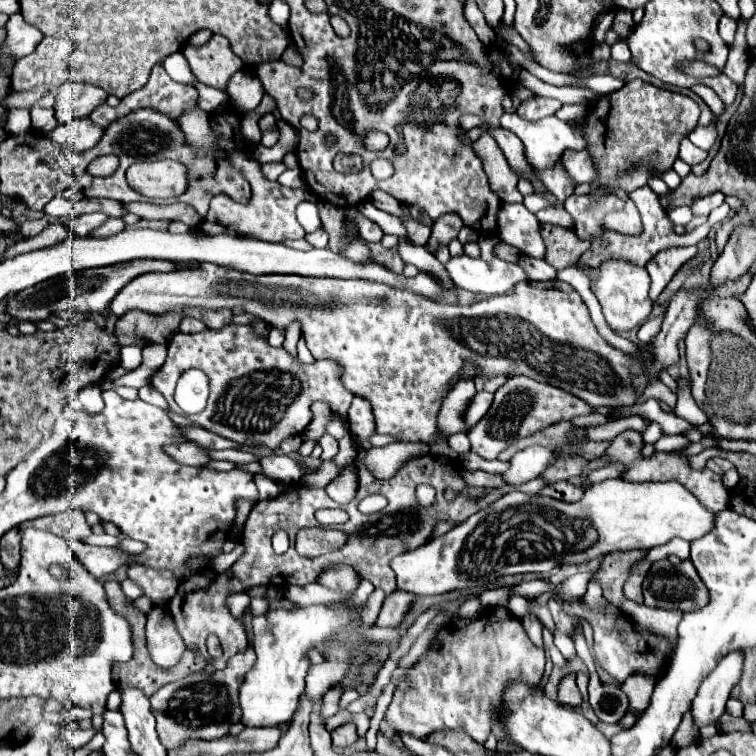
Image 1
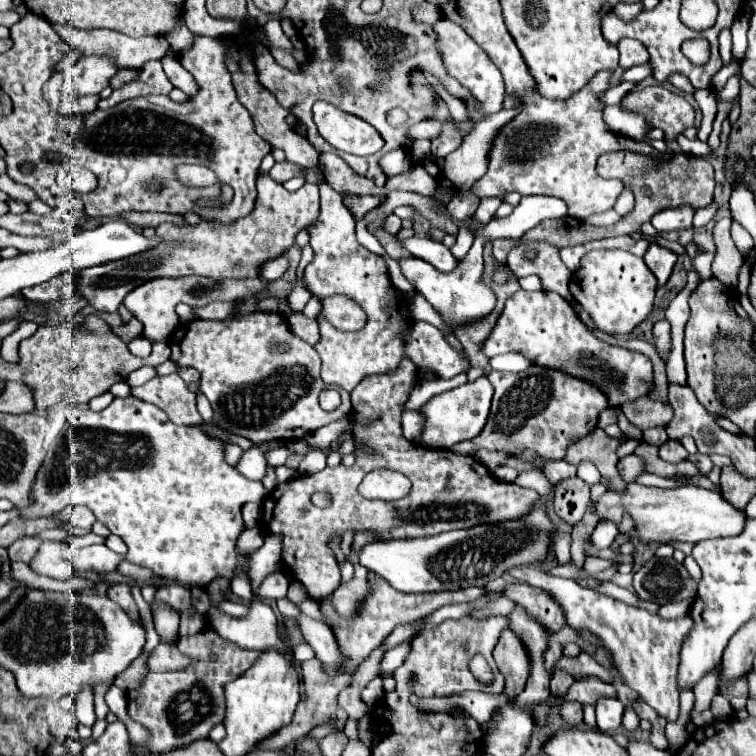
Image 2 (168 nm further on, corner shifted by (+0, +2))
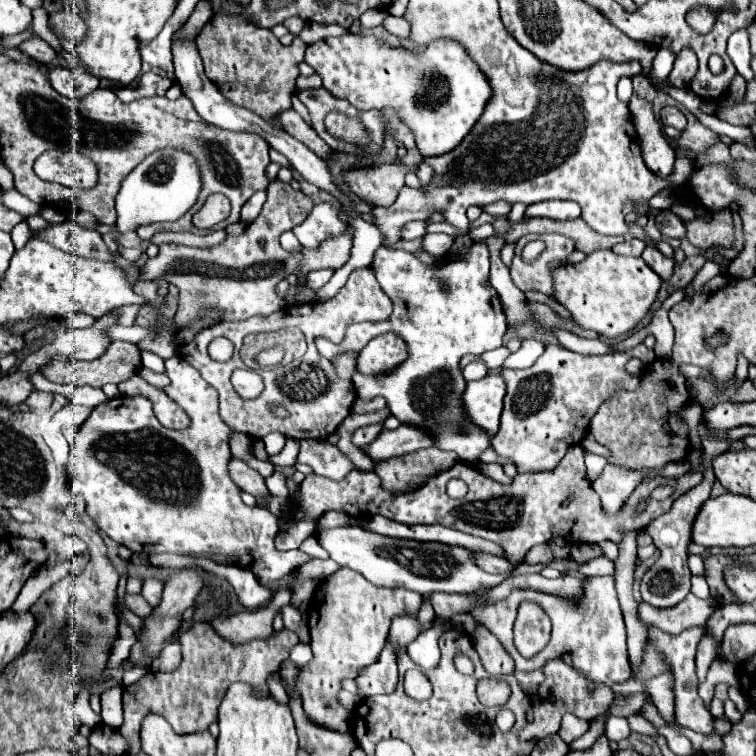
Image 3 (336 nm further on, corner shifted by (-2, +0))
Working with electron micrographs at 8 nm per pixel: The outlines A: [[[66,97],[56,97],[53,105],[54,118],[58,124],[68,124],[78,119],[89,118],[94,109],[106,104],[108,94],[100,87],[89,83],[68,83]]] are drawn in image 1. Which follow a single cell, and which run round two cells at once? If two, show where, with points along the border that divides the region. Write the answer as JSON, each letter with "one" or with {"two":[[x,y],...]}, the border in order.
{"A":"one"}

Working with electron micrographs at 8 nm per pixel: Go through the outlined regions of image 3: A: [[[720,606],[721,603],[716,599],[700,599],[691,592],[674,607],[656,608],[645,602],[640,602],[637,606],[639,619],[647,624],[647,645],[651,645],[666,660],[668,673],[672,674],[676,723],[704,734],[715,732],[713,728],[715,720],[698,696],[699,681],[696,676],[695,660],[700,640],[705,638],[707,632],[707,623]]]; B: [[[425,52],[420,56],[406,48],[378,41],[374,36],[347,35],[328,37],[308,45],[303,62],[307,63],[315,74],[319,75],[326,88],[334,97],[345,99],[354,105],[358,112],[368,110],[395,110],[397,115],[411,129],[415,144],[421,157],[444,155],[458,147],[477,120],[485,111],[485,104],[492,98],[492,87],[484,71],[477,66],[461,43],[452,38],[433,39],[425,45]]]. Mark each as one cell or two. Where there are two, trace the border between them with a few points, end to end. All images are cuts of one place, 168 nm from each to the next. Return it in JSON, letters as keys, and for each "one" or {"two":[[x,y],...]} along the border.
{"A":{"two":[[647,625],[652,624],[669,633],[678,633],[694,625],[705,629]]},"B":"one"}

